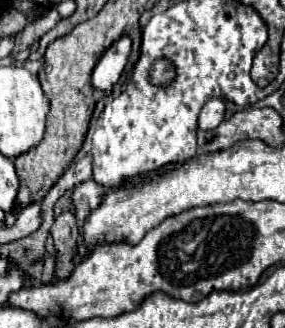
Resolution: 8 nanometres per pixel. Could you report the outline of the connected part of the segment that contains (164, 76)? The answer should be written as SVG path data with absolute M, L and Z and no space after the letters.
M167 58L155 60L153 66L151 66L151 70L149 70L149 82L151 82L153 86L161 86L161 88L169 86L169 84L175 80L175 76L177 76L177 74L175 74L175 66L173 66L173 62L167 60Z

